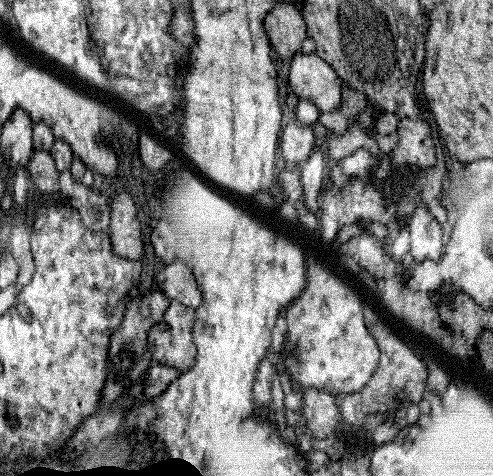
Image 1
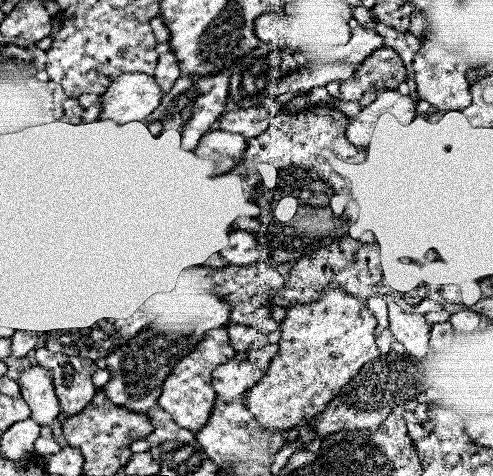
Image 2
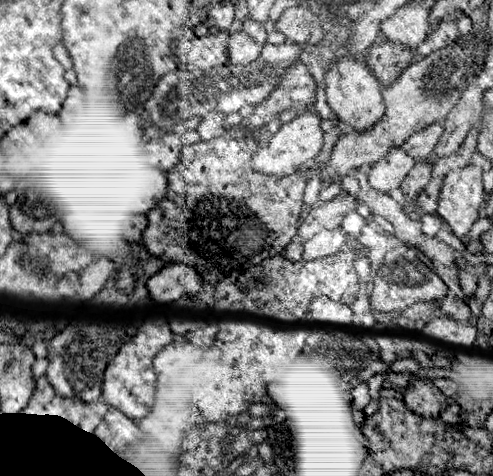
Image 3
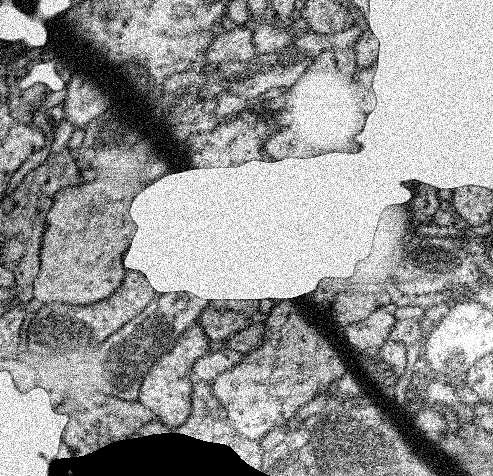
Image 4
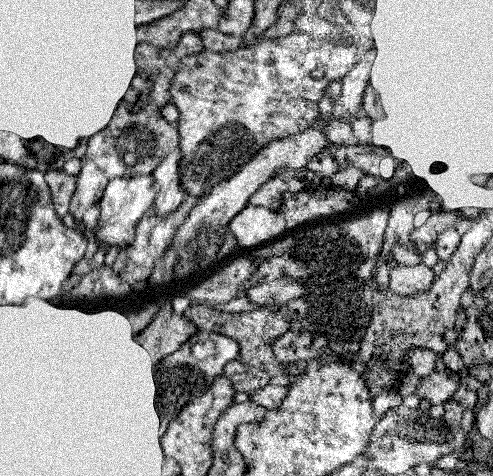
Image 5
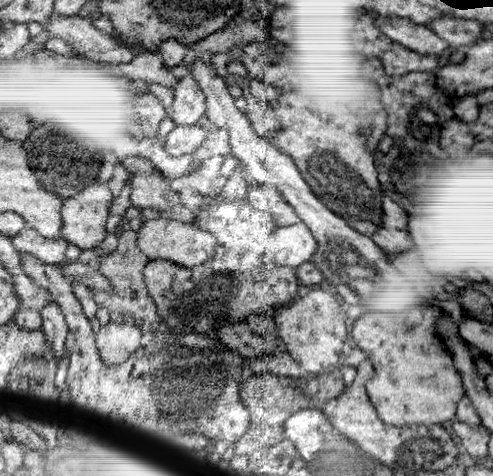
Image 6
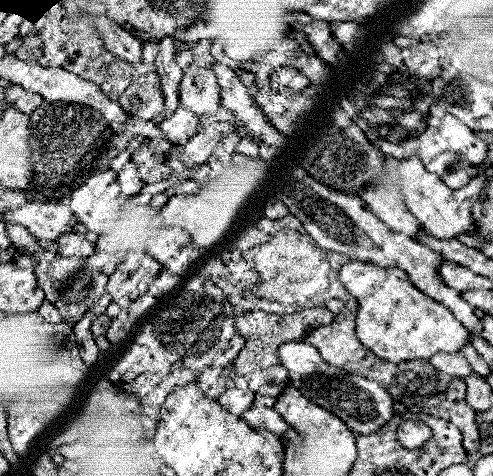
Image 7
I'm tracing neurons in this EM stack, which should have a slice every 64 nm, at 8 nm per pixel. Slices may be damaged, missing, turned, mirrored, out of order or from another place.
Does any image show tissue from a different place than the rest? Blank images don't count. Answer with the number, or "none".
1

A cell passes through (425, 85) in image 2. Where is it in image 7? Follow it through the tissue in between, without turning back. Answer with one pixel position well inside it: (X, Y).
(96, 204)

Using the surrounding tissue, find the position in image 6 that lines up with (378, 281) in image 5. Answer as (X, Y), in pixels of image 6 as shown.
(153, 338)

